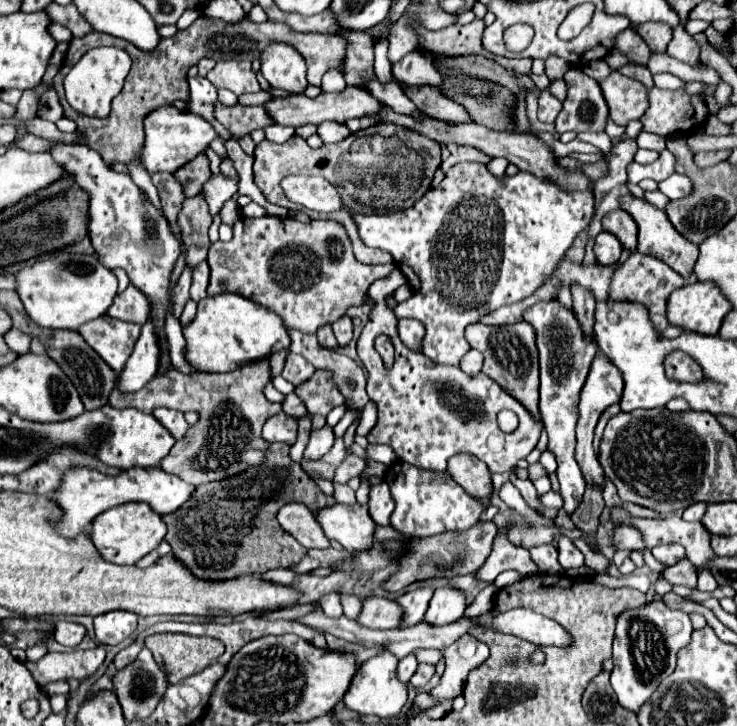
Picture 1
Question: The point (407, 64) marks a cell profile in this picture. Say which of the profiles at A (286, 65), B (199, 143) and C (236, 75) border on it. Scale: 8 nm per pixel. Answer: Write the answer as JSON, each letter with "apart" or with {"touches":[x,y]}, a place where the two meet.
{"A":"apart","B":"apart","C":"apart"}

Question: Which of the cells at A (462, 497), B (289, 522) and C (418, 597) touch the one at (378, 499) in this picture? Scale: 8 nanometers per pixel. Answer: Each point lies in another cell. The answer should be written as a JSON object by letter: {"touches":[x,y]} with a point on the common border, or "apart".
{"A":{"touches":[392,499]},"B":"apart","C":"apart"}

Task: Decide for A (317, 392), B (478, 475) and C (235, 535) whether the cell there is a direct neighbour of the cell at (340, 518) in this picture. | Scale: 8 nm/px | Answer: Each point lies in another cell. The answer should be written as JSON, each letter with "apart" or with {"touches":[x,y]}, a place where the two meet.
{"A":"apart","B":"apart","C":{"touches":[323,507]}}

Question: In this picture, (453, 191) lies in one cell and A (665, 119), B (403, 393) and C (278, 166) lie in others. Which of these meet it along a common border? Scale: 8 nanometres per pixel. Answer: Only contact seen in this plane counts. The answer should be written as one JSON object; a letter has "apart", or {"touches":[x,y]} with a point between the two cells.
{"A":"apart","B":{"touches":[437,363]},"C":{"touches":[382,214]}}

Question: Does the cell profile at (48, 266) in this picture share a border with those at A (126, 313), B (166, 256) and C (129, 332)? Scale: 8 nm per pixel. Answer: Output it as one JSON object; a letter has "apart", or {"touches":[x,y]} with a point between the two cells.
{"A":{"touches":[111,303]},"B":{"touches":[101,263]},"C":{"touches":[91,319]}}

